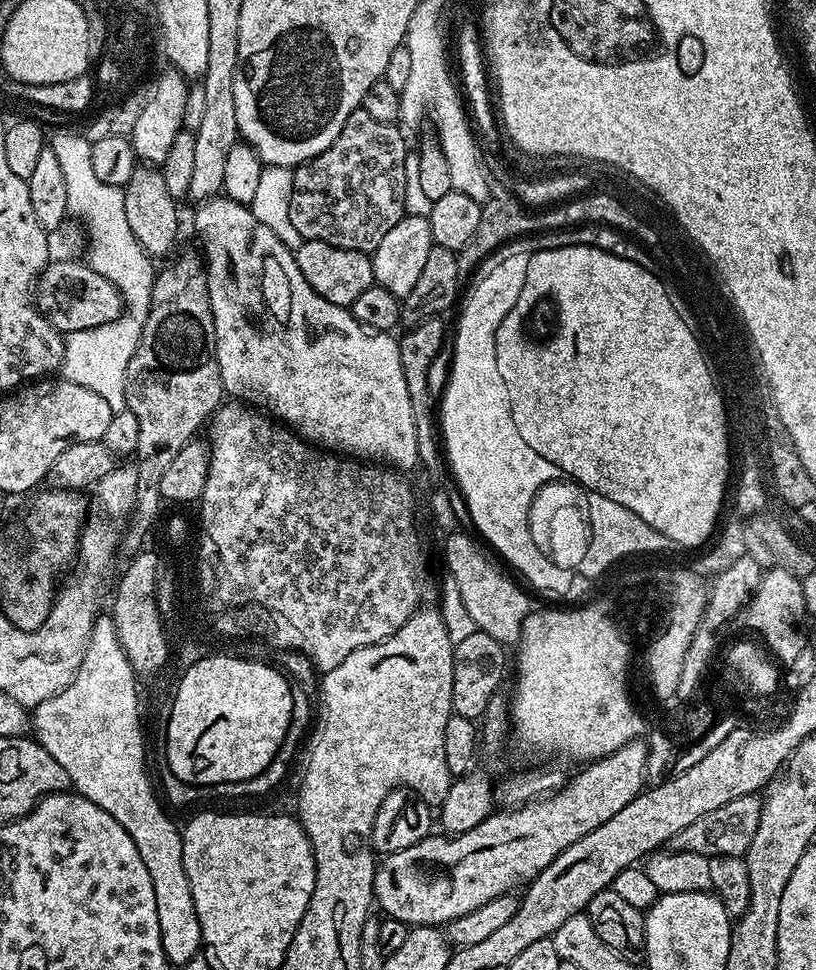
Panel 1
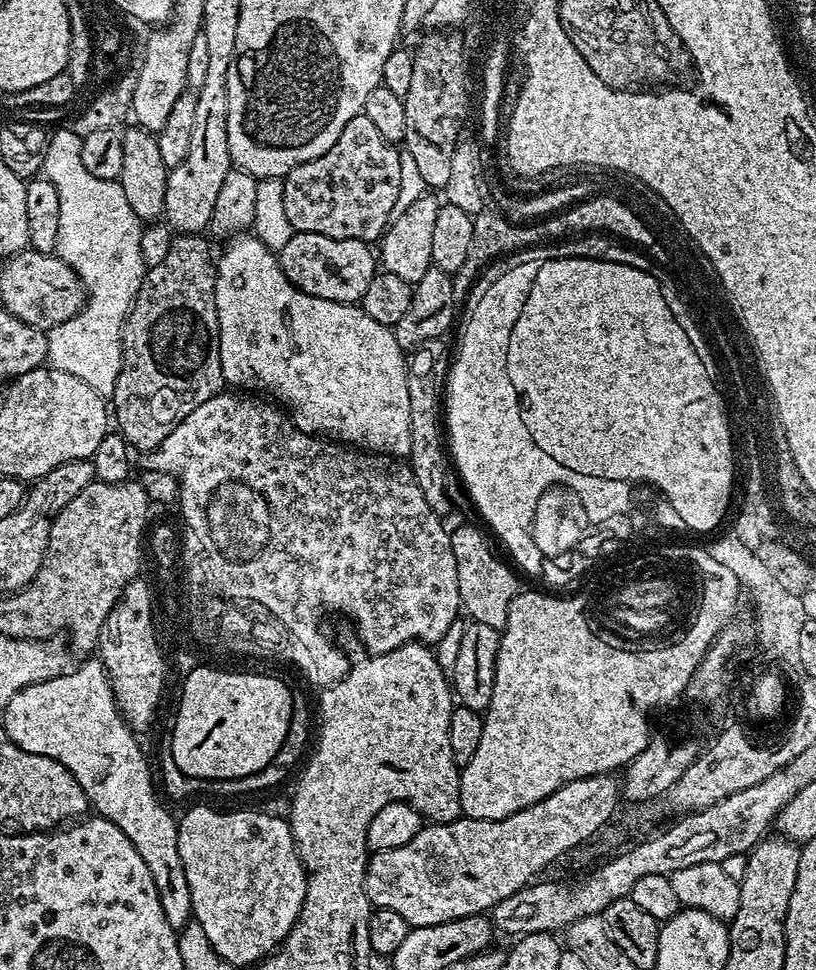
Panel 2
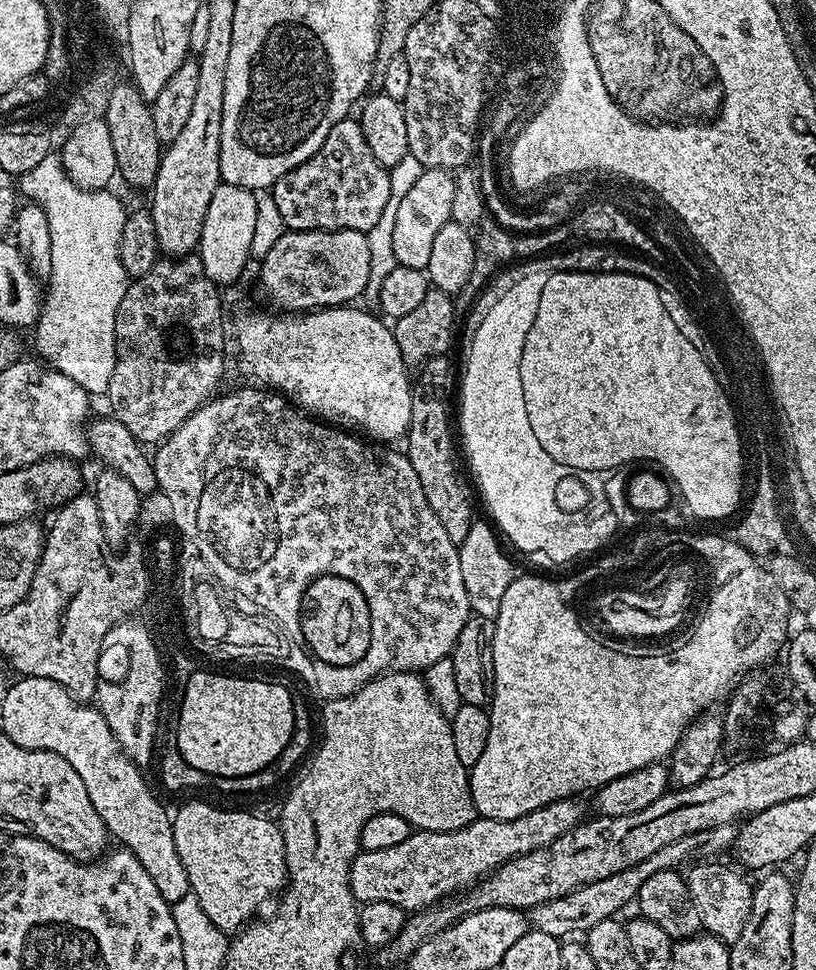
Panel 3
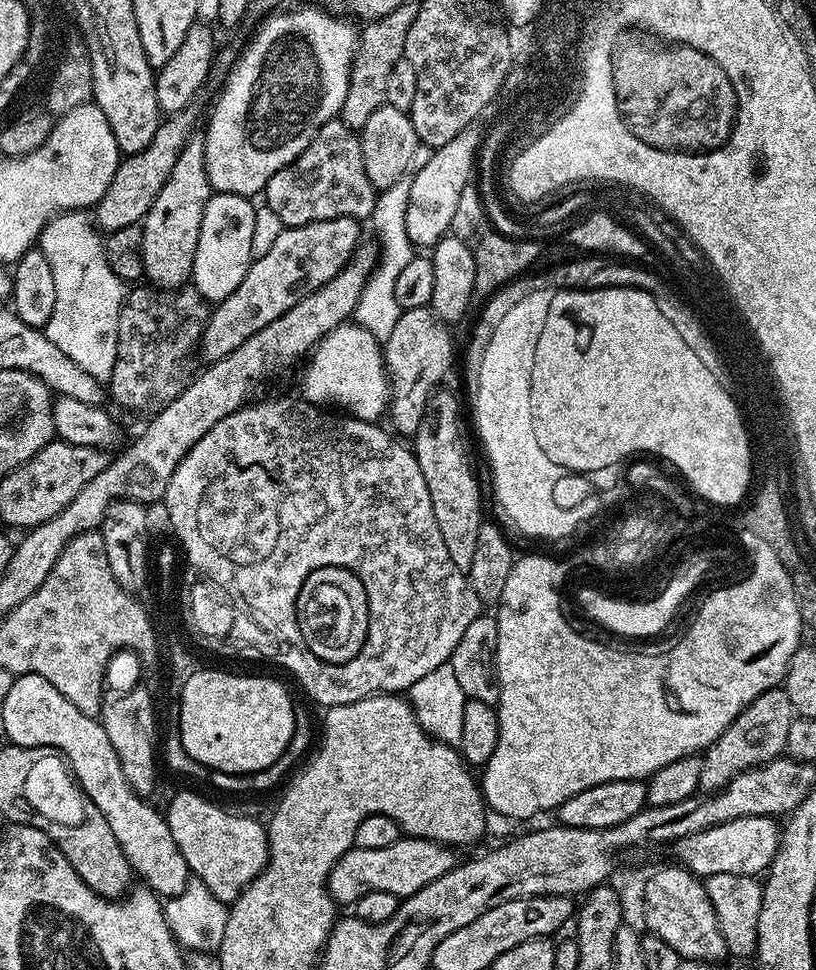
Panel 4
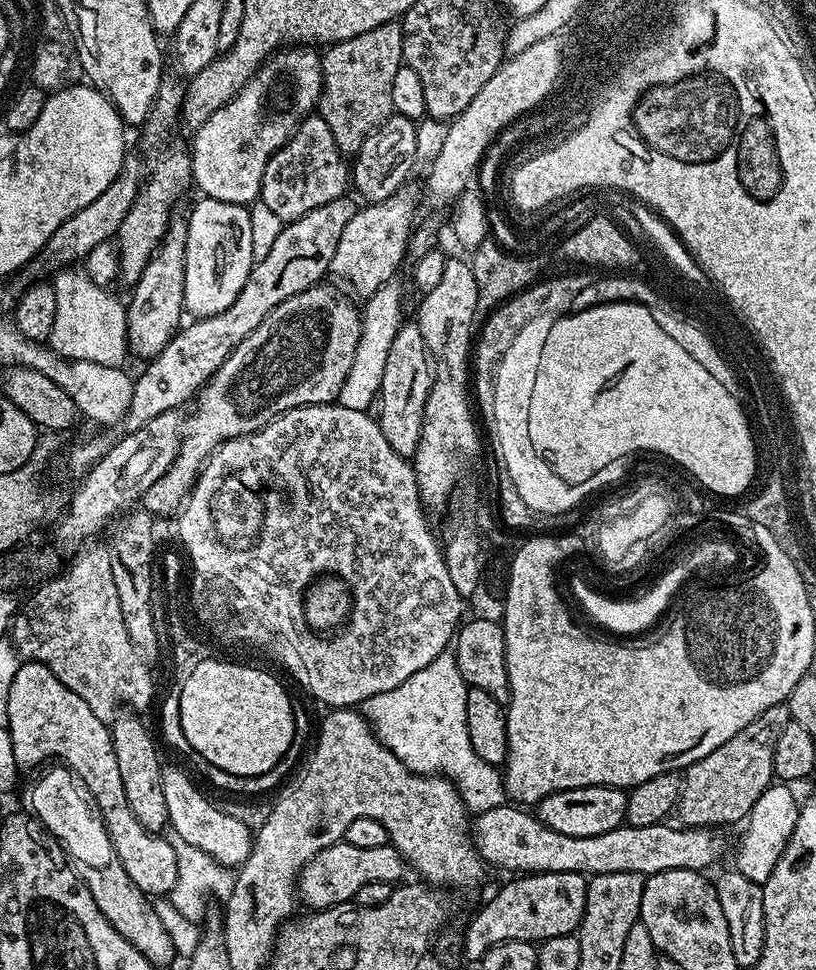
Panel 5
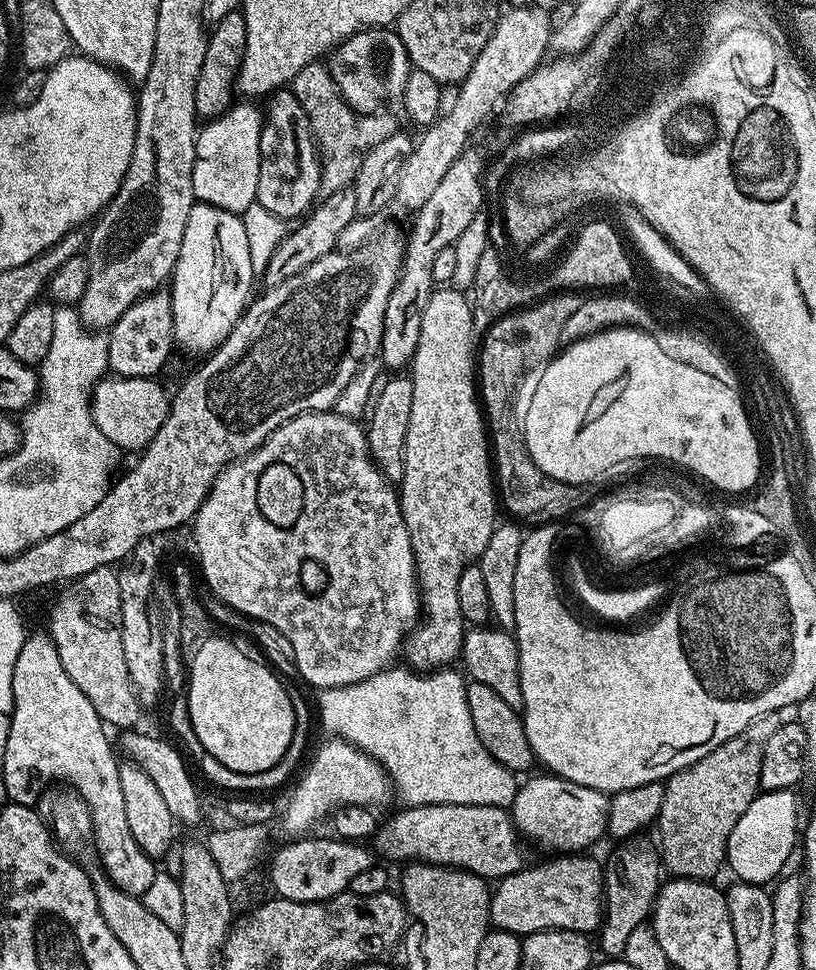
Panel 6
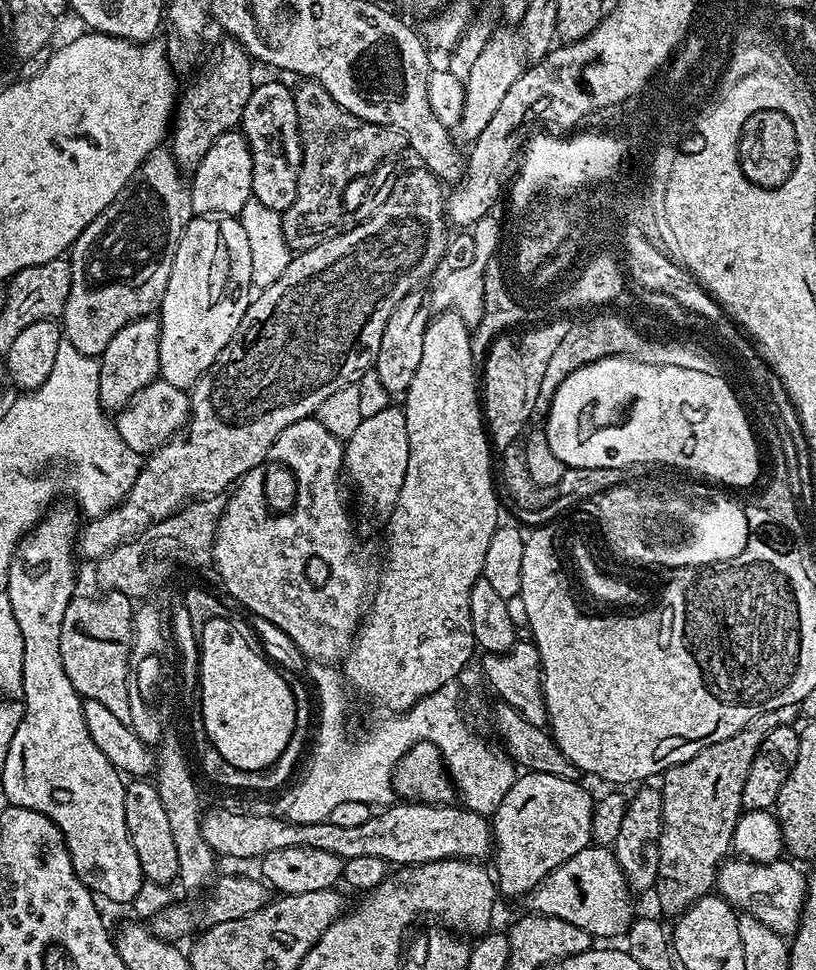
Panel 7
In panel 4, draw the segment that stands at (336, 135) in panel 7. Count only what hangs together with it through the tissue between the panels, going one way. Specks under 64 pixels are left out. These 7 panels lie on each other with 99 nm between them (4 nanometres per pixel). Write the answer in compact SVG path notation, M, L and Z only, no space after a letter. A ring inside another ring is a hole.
M406 2L390 14L377 20L369 20L359 29L356 51L352 57L350 86L346 90L346 100L340 107L339 119L346 127L359 130L366 126L370 114L386 103L386 85L394 62L404 59L406 34L410 34L410 25L418 18L419 3Z

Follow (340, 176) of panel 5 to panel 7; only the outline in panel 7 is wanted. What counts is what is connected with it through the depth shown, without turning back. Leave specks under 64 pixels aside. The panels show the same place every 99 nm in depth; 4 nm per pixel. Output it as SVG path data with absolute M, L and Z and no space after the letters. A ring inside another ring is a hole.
M276 80L257 83L238 125L252 159L252 199L279 213L285 212L294 203L294 198L298 198L298 174L302 170L298 110L292 94L291 87L287 88Z

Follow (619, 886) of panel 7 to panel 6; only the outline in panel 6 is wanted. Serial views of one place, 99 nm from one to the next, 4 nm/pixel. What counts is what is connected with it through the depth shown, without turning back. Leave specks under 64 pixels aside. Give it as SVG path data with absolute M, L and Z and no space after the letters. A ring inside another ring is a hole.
M560 854L548 858L545 864L525 866L520 872L504 877L492 892L492 905L488 911L493 929L513 932L521 938L532 932L549 932L551 928L595 933L604 919L604 871L602 864L591 860L588 854Z

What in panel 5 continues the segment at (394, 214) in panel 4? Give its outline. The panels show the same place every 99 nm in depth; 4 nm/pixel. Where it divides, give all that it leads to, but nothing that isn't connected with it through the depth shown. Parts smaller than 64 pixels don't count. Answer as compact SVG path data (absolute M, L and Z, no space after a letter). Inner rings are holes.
M399 283L384 284L372 296L367 297L363 303L362 315L360 316L360 337L358 338L358 350L354 354L354 362L350 366L350 374L346 374L346 382L342 382L338 402L346 406L346 410L358 410L368 412L377 403L380 387L382 386L382 374L386 370L386 357L390 354L390 342L394 342L394 334L398 334L402 317L400 317L400 288Z

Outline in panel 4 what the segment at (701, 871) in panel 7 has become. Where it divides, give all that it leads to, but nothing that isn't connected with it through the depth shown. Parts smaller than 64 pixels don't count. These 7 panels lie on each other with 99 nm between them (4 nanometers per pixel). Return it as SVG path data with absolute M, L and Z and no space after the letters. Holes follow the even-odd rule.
M783 687L771 688L754 698L754 702L750 702L750 706L746 706L746 710L742 710L742 714L738 714L730 726L726 726L724 733L709 748L704 749L699 791L704 794L721 791L747 768L756 768L785 755L786 734L793 719L790 698L784 693Z

